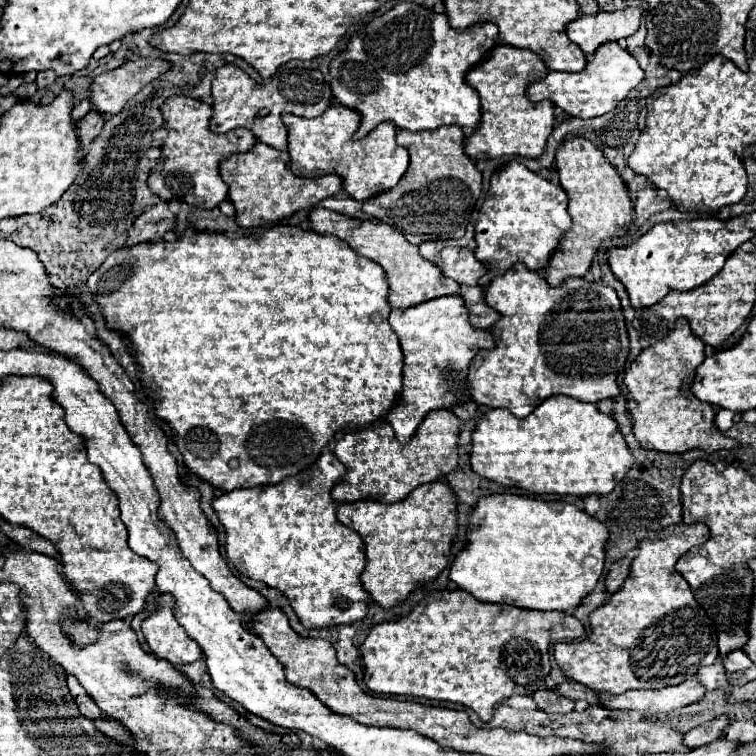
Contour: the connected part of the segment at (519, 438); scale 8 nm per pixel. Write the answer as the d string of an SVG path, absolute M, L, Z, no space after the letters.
M563 395L545 399L529 417L517 419L505 409L491 409L485 413L473 431L473 451L471 451L471 467L481 477L487 477L505 487L521 487L529 493L547 495L607 495L615 489L615 485L625 477L625 473L633 465L633 455L623 439L613 417L601 413L595 405L569 399Z

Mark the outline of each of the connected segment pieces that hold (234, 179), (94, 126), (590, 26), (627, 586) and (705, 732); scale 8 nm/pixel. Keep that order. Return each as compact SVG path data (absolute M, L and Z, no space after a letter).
M257 143L251 151L233 155L221 163L221 177L229 183L229 199L237 209L237 223L241 227L255 227L259 223L277 223L301 209L311 209L319 201L333 197L343 189L339 175L325 175L319 179L305 179L293 175L289 169L291 157L265 143Z
M91 109L91 111L77 123L77 127L79 127L79 139L81 139L83 147L87 147L87 145L95 139L95 135L103 129L103 123L105 123L105 115L101 115L101 113L95 111L95 109Z
M627 7L615 13L599 11L597 15L581 15L579 19L571 21L565 33L583 49L585 55L593 55L599 45L633 35L639 29L641 17L641 7Z
M705 523L673 525L639 543L631 573L623 587L605 605L589 615L589 639L558 642L555 659L559 669L593 691L625 693L631 689L663 689L697 675L699 667L717 659L717 633L707 613L695 601L689 583L675 571L677 559L709 539Z
M719 715L719 717L711 719L711 721L707 721L707 723L699 725L699 727L695 727L695 729L687 731L687 733L685 733L685 745L691 747L691 749L695 749L695 747L707 745L707 743L711 743L711 741L715 741L715 739L721 739L725 727L727 727L731 721L733 721L733 719L731 719L729 715Z

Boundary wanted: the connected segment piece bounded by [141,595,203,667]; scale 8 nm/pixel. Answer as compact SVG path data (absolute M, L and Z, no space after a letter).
M161 595L155 611L141 625L143 635L149 643L149 649L155 657L171 661L175 667L195 663L203 659L201 647L179 625L173 609L173 599L169 595Z

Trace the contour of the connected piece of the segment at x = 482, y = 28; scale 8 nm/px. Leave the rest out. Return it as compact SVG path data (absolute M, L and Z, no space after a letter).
M397 3L391 11L375 17L363 31L355 31L347 49L331 61L331 89L335 99L361 113L361 125L355 139L365 137L383 121L393 121L407 131L433 131L443 125L459 125L477 129L481 123L479 93L465 83L467 73L499 43L499 29L493 23L475 23L463 33L457 33L445 13L435 13L417 3Z

